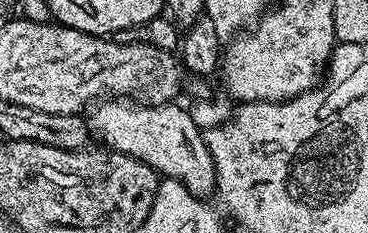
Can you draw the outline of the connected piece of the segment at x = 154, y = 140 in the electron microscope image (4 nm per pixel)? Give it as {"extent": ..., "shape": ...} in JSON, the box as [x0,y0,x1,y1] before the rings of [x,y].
{"extent":[88,96,216,196],"shape":[[[114,96],[94,106],[94,115],[89,115],[88,122],[97,137],[99,134],[110,141],[107,143],[111,149],[147,162],[165,177],[183,182],[199,196],[213,195],[216,190],[214,157],[206,143],[206,134],[196,124],[193,113],[178,105],[152,106],[125,96]]]}

